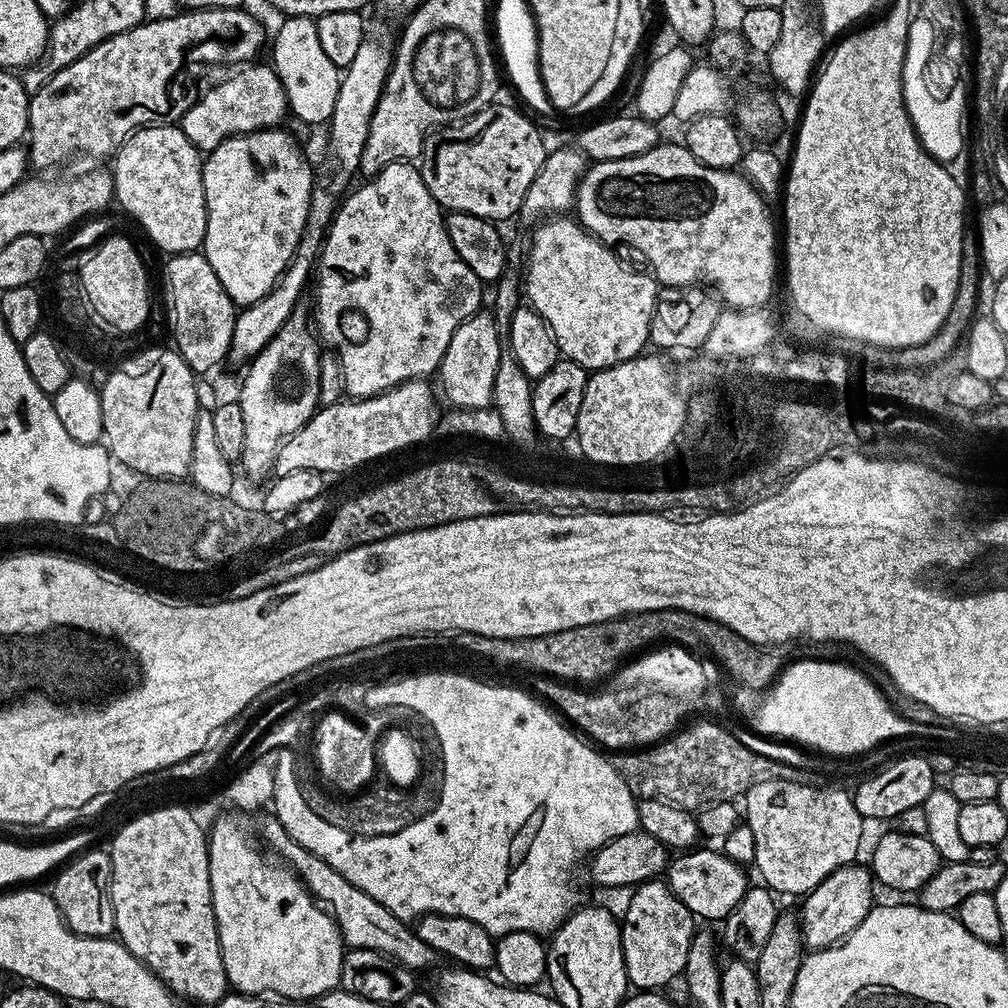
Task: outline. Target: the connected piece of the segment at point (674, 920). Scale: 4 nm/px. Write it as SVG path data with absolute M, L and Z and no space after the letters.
M663 879L635 885L632 894L620 925L628 982L636 990L660 990L663 984L670 983L675 976L677 979L683 973L694 933L694 917Z

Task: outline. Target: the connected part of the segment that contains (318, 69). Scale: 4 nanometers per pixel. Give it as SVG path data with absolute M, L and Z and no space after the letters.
M289 16L281 21L276 37L270 40L271 67L276 69L282 82L291 115L296 115L304 124L323 125L332 119L334 102L338 102L341 69L336 68L334 62L330 62L330 57L322 51L313 17Z

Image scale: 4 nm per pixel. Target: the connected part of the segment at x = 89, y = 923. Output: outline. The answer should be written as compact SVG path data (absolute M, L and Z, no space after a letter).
M85 851L71 862L65 863L55 873L56 881L50 887L50 895L56 901L60 917L68 929L79 936L111 937L116 930L112 905L112 858L107 851Z

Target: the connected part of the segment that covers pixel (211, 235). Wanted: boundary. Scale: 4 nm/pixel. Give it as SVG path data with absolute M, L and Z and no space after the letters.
M280 131L245 132L242 136L232 136L228 140L222 141L214 151L207 153L206 159L203 161L204 205L208 211L208 221L206 222L206 234L204 235L202 251L206 259L210 262L210 266L214 266L214 274L218 274L218 282L222 282L226 294L230 294L233 304L237 306L258 302L276 285L276 279L288 267L293 254L296 252L296 247L298 246L300 235L306 222L308 207L310 206L314 168L308 165L308 160L300 153L299 146L286 133Z

